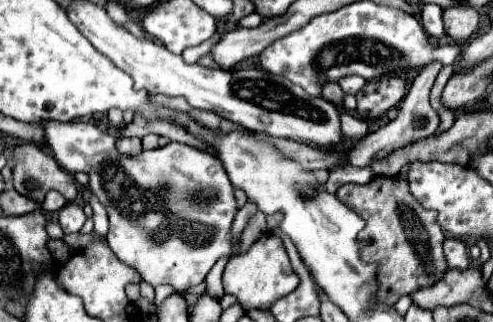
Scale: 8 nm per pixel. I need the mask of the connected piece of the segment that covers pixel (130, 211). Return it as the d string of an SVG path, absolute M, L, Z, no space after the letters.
M47 121L41 125L45 131L47 145L57 159L57 163L69 173L83 171L91 179L91 191L99 197L103 207L109 213L109 233L107 243L111 251L127 265L139 271L141 279L151 285L173 285L179 293L191 285L203 283L205 275L217 263L219 257L235 255L239 243L233 243L229 237L229 229L233 217L237 213L235 195L231 189L231 181L223 169L223 165L203 149L171 141L165 147L143 151L137 157L119 155L115 149L115 135L101 131L97 125L71 121L57 123Z

